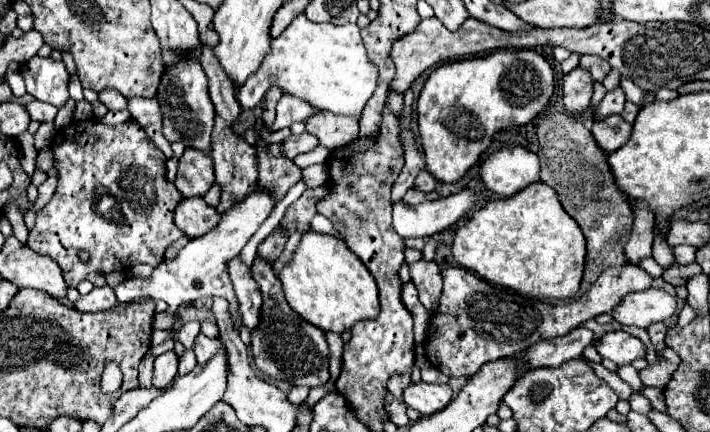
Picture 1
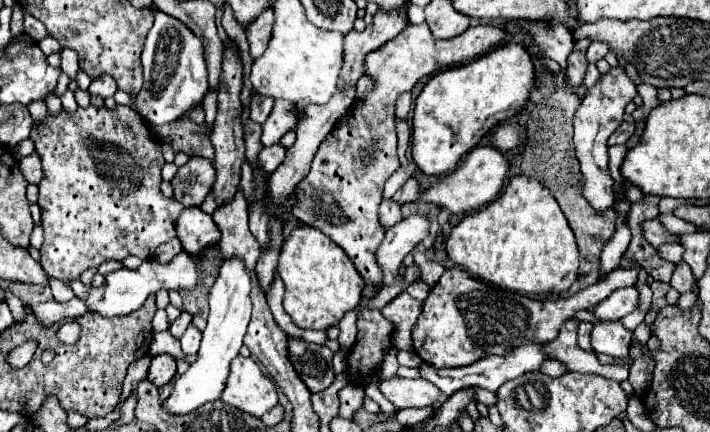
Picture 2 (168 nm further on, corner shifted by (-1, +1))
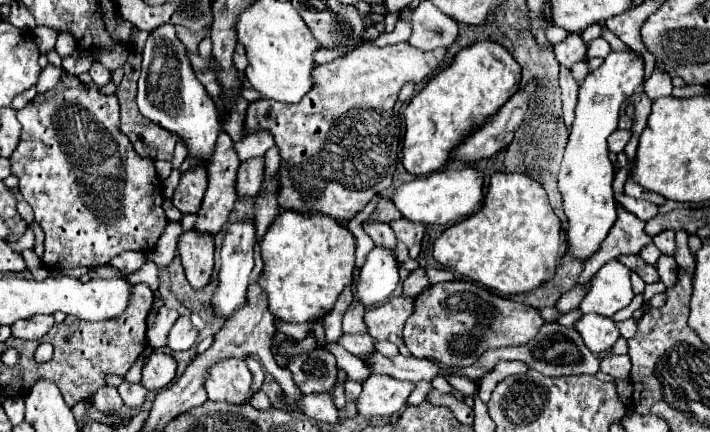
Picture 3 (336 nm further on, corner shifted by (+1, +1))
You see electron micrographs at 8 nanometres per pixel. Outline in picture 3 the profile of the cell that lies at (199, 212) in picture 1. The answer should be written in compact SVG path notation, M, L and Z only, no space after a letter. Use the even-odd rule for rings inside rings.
M196 231L182 233L178 239L178 253L182 257L188 283L194 289L206 287L214 269L212 235L200 235Z

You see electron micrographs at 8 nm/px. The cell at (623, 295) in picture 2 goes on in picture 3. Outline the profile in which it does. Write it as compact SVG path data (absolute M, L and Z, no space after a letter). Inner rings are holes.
M618 259L608 261L592 279L580 301L580 311L612 317L634 299L630 287L630 271Z

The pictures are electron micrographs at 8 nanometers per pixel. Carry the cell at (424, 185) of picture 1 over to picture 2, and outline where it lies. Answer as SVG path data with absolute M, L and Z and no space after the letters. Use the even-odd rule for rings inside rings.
M410 177L392 197L398 201L398 203L408 203L408 201L418 201L420 195L422 195L422 187L420 187L420 181L416 177Z

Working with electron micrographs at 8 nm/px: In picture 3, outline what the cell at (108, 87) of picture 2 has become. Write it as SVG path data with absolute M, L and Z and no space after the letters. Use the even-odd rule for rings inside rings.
M94 61L92 69L90 69L90 77L98 87L104 87L110 81L110 71L104 65L100 65L98 61Z

